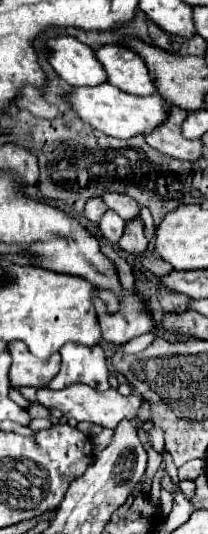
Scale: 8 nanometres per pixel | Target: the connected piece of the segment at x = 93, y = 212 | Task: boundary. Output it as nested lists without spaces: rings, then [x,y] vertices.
[[[90,198],[90,202],[86,202],[86,206],[84,206],[86,218],[92,220],[92,222],[96,222],[96,224],[98,224],[100,216],[102,216],[106,210],[108,210],[108,208],[106,208],[106,204],[104,204],[100,198]]]

